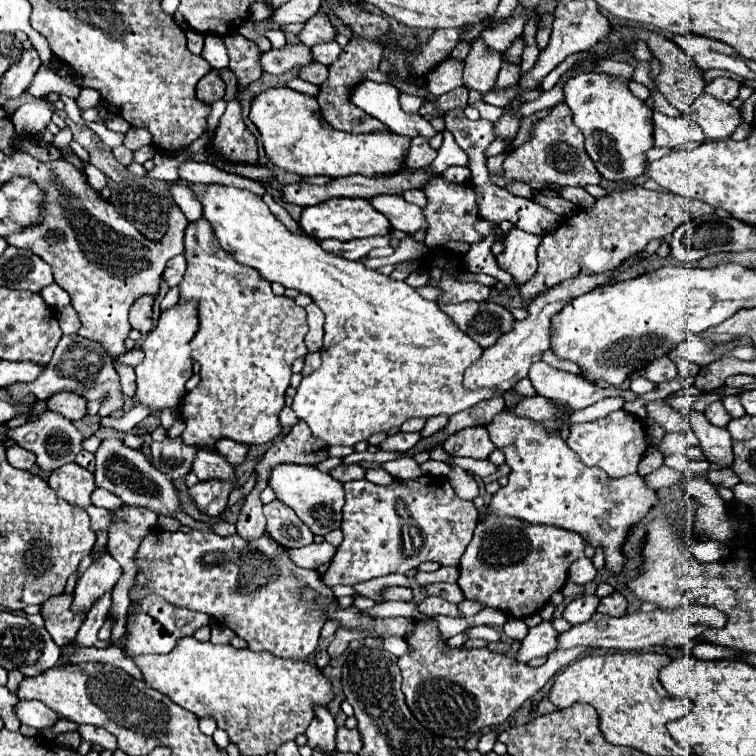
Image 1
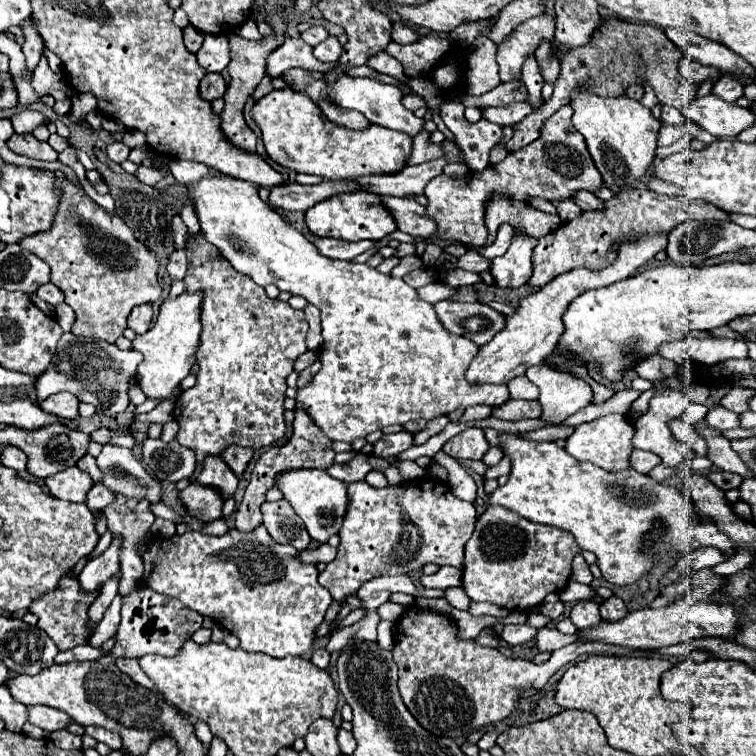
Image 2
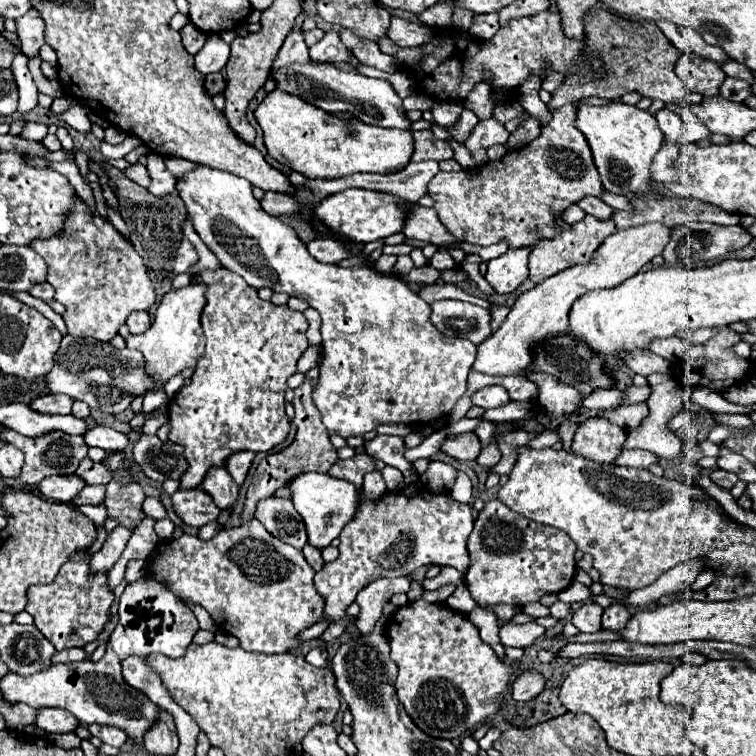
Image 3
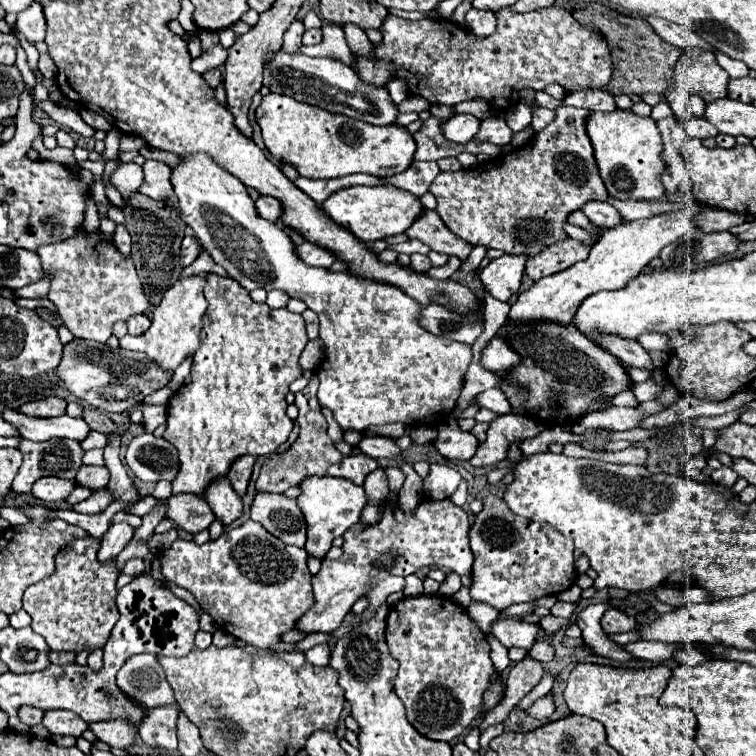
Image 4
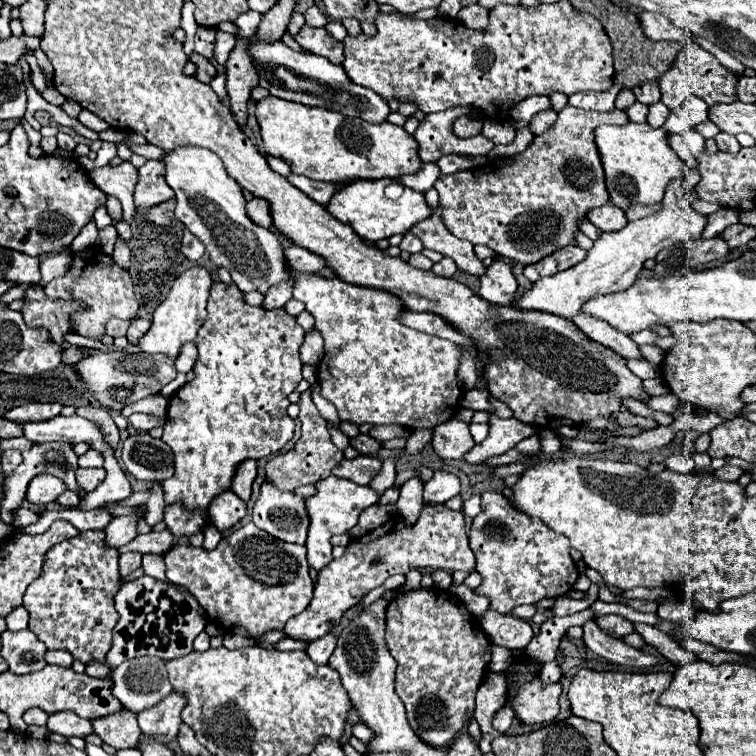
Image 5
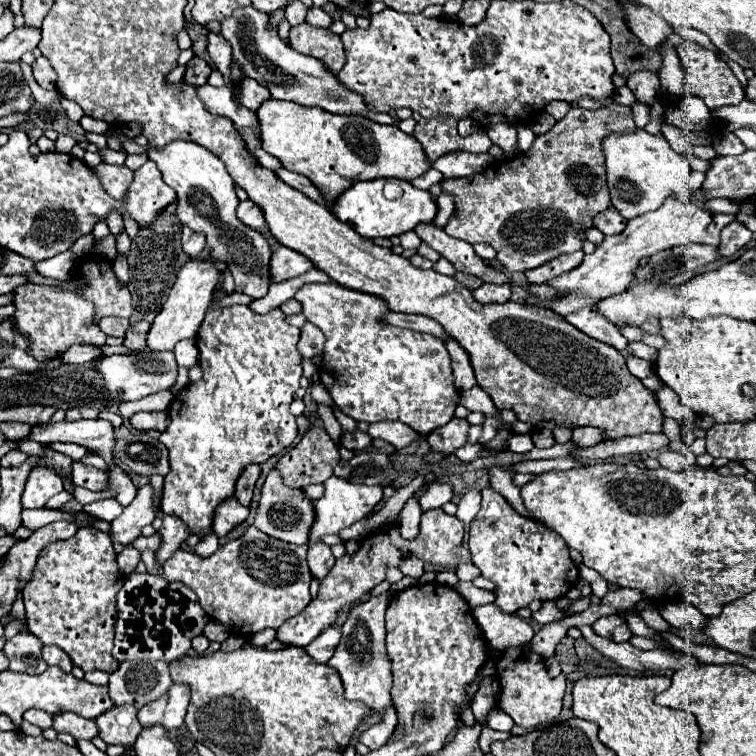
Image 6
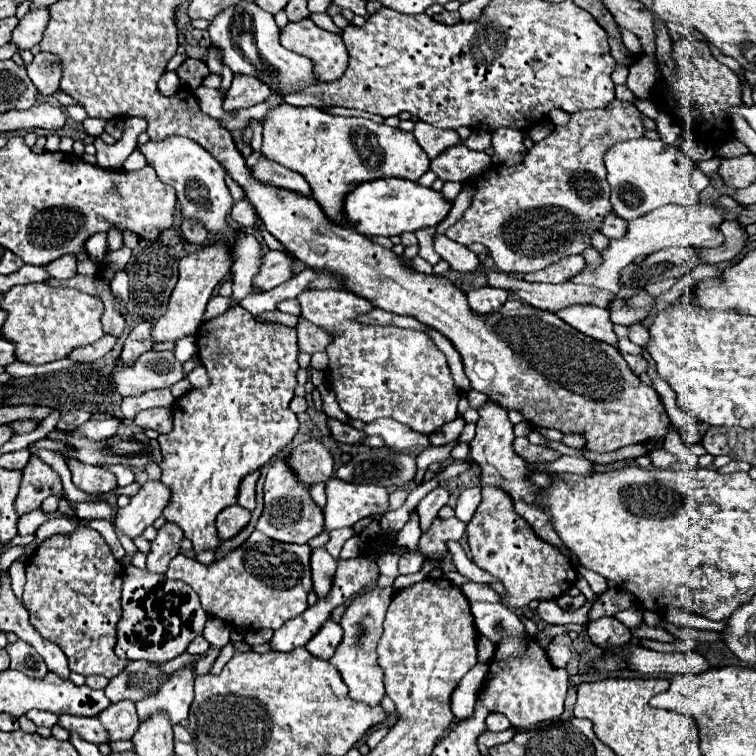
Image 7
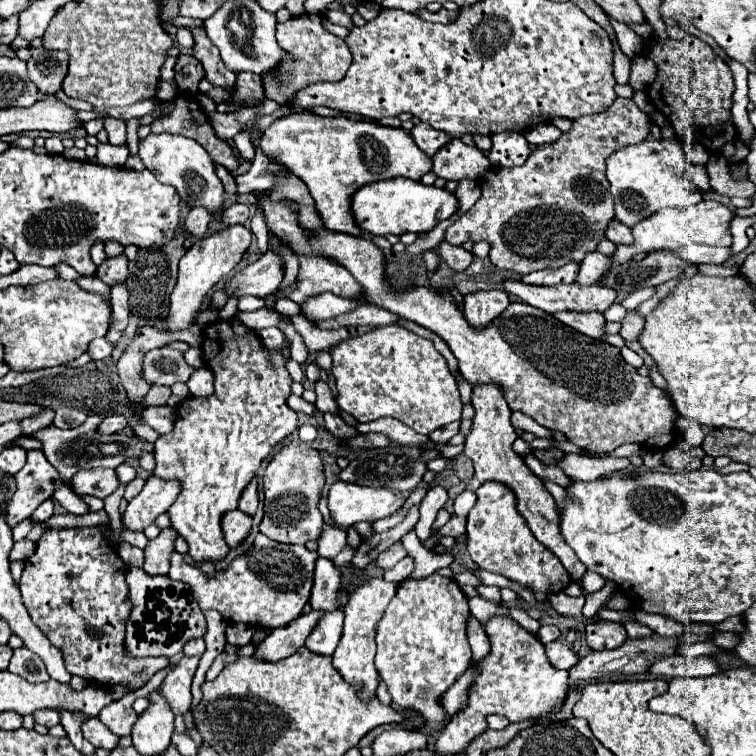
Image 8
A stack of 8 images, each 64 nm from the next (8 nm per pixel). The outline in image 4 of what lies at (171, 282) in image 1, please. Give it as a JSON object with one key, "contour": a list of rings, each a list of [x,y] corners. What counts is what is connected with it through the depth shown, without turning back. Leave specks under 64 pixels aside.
{"contour":[[[184,236],[182,240],[182,248],[180,248],[180,266],[190,266],[196,258],[198,258],[198,252],[200,252],[200,244],[194,236]]]}

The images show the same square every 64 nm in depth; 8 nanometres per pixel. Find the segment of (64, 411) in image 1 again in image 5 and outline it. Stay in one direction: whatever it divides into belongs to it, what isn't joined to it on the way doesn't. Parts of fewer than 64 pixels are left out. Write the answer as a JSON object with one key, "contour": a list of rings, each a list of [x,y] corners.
{"contour":[[[30,402],[18,408],[12,408],[10,412],[4,414],[4,418],[14,420],[14,422],[36,422],[36,420],[50,420],[54,416],[58,416],[62,412],[62,404],[60,402]]]}

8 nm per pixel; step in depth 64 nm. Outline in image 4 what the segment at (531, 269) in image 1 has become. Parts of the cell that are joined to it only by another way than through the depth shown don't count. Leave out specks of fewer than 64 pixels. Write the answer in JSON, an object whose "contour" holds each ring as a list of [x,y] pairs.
{"contour":[[[502,254],[500,258],[490,260],[490,264],[484,270],[480,270],[480,280],[494,298],[508,302],[508,298],[520,288],[524,276],[524,264],[526,256]]]}

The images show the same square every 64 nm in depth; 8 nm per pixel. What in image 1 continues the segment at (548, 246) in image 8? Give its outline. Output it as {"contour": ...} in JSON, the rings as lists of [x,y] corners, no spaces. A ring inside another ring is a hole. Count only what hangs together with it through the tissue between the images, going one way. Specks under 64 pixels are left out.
{"contour":[[[558,104],[544,118],[534,122],[534,126],[530,128],[530,138],[506,156],[504,178],[492,176],[492,182],[504,186],[506,180],[520,180],[546,194],[548,184],[588,186],[588,184],[598,184],[600,178],[602,176],[598,174],[594,162],[584,150],[584,136],[572,122],[572,110],[566,104]],[[440,176],[424,188],[424,194],[428,196],[428,204],[424,208],[424,216],[428,220],[428,232],[426,232],[424,244],[428,248],[444,246],[452,240],[462,240],[468,244],[480,242],[482,236],[474,230],[474,220],[478,218],[478,208],[476,208],[476,198],[474,198],[474,190],[472,190],[470,182],[452,184]]]}

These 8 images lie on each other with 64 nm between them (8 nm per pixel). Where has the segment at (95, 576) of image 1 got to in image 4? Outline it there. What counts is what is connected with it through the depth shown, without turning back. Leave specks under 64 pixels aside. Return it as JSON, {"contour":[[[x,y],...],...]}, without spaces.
{"contour":[[[118,522],[118,524],[112,524],[108,528],[108,532],[104,534],[102,542],[100,542],[100,550],[98,550],[98,560],[100,562],[110,562],[114,560],[122,550],[124,546],[130,542],[134,534],[134,528],[126,522]]]}

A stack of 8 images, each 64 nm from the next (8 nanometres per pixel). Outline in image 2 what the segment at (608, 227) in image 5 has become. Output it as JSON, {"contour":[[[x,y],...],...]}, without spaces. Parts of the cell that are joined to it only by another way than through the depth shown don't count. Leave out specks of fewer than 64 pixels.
{"contour":[[[578,192],[578,196],[574,196],[572,202],[578,204],[582,210],[596,210],[596,208],[602,208],[602,200],[596,198],[592,192]]]}

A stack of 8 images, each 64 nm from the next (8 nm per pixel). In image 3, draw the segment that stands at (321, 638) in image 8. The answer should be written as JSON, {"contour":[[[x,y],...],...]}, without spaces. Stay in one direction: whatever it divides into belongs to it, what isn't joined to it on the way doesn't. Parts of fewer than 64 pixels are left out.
{"contour":[[[314,648],[306,654],[306,660],[312,664],[312,666],[318,666],[318,668],[324,668],[328,666],[328,652],[326,648]]]}

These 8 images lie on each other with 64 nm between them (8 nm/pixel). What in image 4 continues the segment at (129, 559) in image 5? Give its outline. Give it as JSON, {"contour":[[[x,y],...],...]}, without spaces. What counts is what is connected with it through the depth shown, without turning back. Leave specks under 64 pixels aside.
{"contour":[[[134,558],[134,560],[128,560],[126,562],[126,566],[124,566],[124,574],[128,574],[128,576],[140,576],[140,574],[144,574],[146,572],[146,566],[144,566],[144,560],[138,560],[138,558]]]}

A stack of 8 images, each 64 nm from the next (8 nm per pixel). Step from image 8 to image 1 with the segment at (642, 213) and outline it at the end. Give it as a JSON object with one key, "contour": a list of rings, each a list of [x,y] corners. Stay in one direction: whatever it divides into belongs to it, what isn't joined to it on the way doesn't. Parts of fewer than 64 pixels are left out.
{"contour":[[[602,72],[570,78],[564,86],[564,96],[574,112],[574,124],[586,138],[586,152],[596,170],[614,184],[630,182],[640,176],[646,166],[644,154],[652,148],[652,108],[638,100],[622,78]]]}

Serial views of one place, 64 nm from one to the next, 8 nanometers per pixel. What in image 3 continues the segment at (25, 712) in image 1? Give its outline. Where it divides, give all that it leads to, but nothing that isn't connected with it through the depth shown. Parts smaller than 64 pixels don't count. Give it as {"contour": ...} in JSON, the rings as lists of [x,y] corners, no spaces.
{"contour":[[[40,708],[36,710],[36,726],[44,732],[64,734],[64,732],[72,732],[78,726],[78,720],[68,710]]]}

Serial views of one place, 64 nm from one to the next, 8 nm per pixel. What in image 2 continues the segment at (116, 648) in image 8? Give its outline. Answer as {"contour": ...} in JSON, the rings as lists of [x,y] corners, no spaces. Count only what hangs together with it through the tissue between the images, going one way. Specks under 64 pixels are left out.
{"contour":[[[68,572],[66,576],[62,576],[58,590],[48,592],[42,598],[32,602],[30,612],[34,612],[40,618],[38,626],[54,640],[58,650],[70,650],[70,648],[74,648],[78,644],[88,642],[88,636],[90,636],[88,626],[86,626],[88,624],[88,606],[92,604],[92,600],[96,596],[98,596],[98,592],[96,594],[84,594],[78,580],[72,578],[72,574]]]}

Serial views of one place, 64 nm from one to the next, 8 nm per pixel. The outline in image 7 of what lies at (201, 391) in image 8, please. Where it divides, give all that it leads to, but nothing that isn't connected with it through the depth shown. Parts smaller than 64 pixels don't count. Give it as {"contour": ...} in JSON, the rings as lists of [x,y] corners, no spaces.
{"contour":[[[196,366],[190,374],[188,374],[188,380],[194,388],[202,388],[208,384],[208,374],[206,374],[206,368],[204,366]]]}

